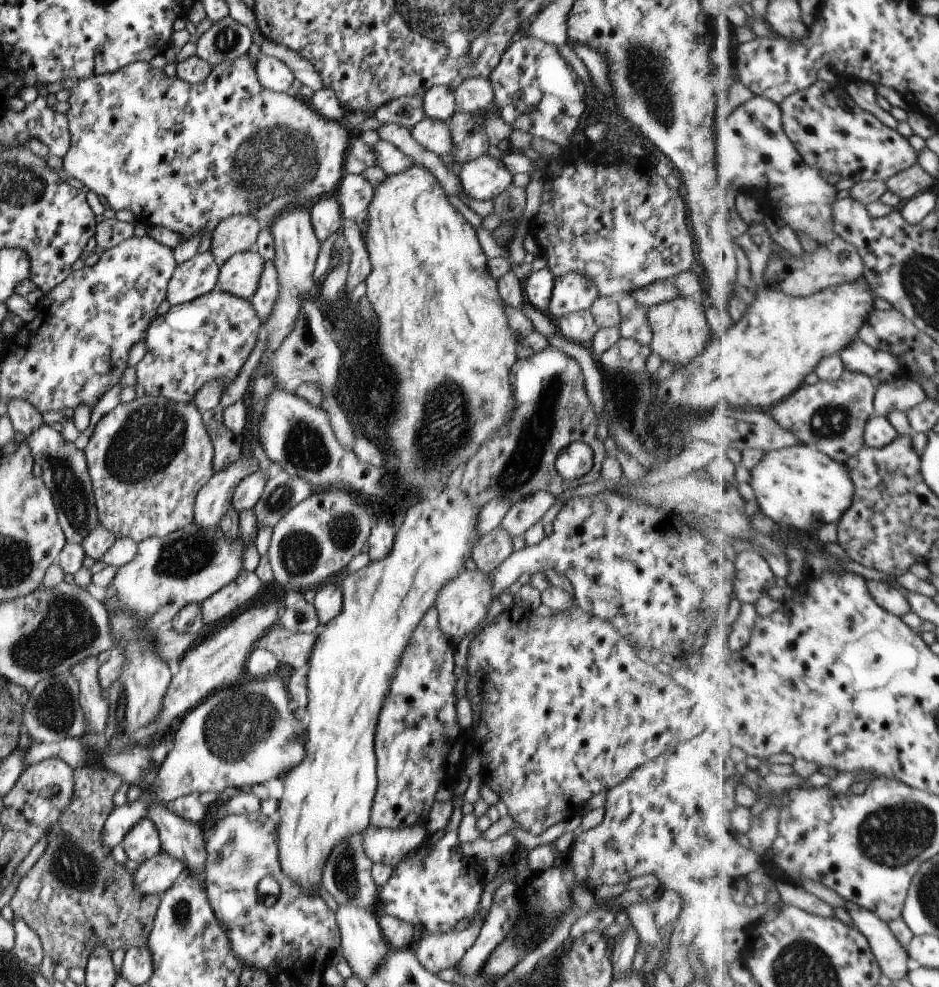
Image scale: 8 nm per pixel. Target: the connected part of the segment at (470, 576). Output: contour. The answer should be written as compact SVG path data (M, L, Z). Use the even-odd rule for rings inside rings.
M464 568L456 578L446 582L446 586L442 586L434 604L439 614L442 634L451 643L455 645L459 643L462 638L485 620L495 596L493 586L494 582L492 582L490 574L482 570L470 570L467 568Z

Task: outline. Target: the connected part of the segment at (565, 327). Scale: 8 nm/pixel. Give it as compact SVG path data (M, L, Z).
M591 309L571 312L558 318L558 334L566 340L590 349L592 339L599 326L596 326Z

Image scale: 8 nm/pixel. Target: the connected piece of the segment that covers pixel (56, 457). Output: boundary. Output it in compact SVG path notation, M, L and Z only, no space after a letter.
M46 423L38 430L34 430L26 442L28 442L35 462L40 464L40 468L42 468L41 477L53 495L58 522L62 527L66 542L81 543L99 523L92 481L84 451L76 448L74 443L64 440L60 432L56 432L52 426Z

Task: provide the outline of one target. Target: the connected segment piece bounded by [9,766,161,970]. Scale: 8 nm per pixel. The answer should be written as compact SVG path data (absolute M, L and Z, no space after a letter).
M90 766L73 770L74 793L66 810L62 810L58 822L48 830L46 849L28 873L23 876L10 900L10 908L18 918L22 918L40 937L43 952L48 954L56 965L70 969L78 966L85 970L89 955L94 948L106 946L112 953L117 948L126 951L147 944L152 930L156 910L161 895L142 894L134 886L134 873L114 860L112 848L102 844L102 830L111 810L115 807L112 798L121 784L120 778L106 768Z

